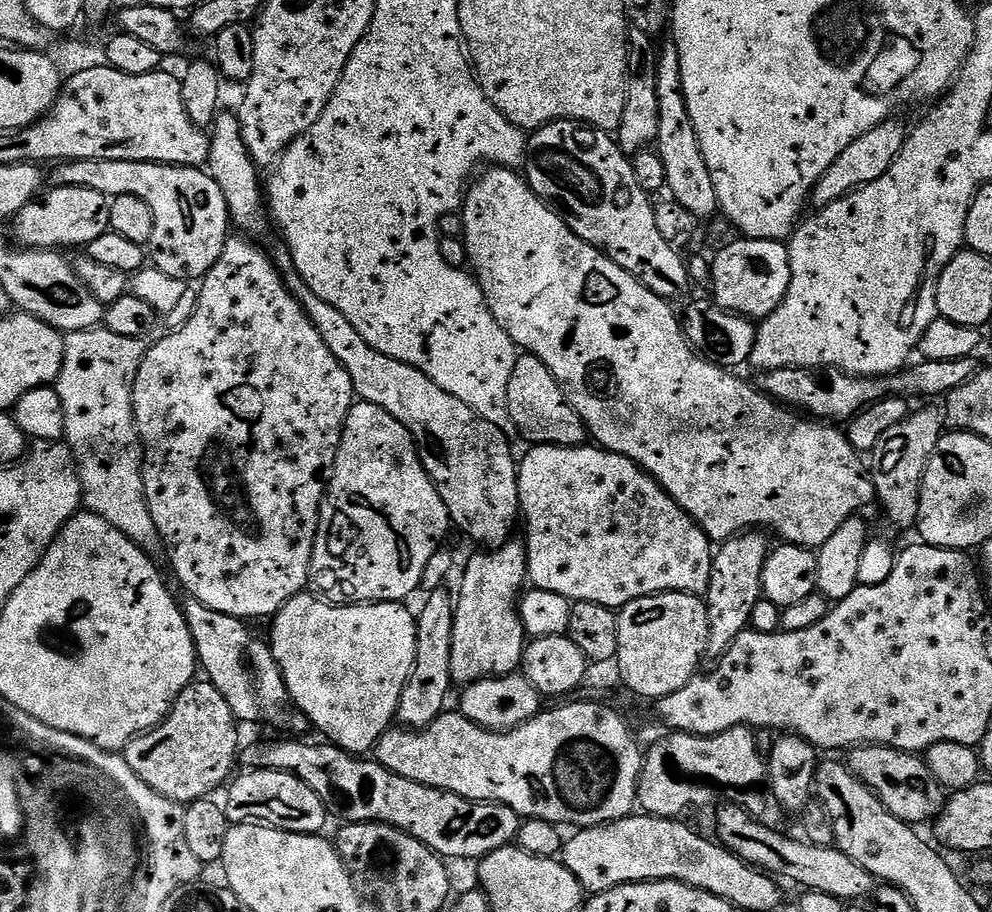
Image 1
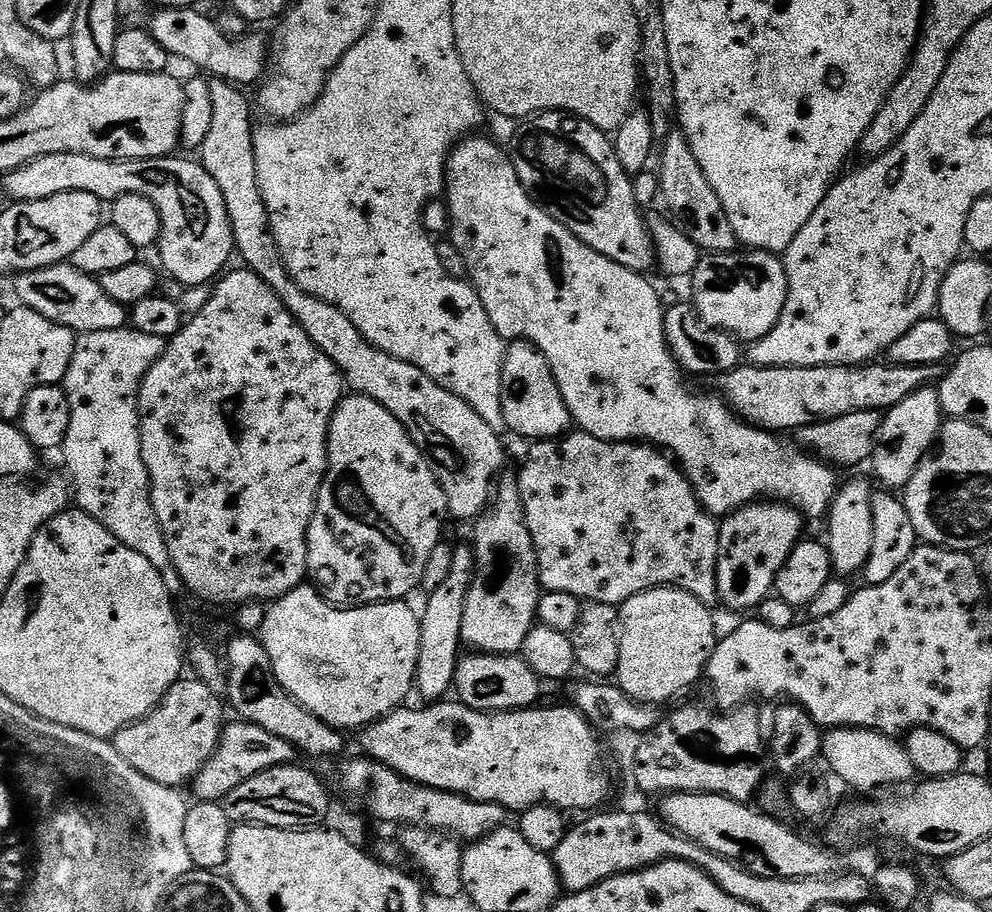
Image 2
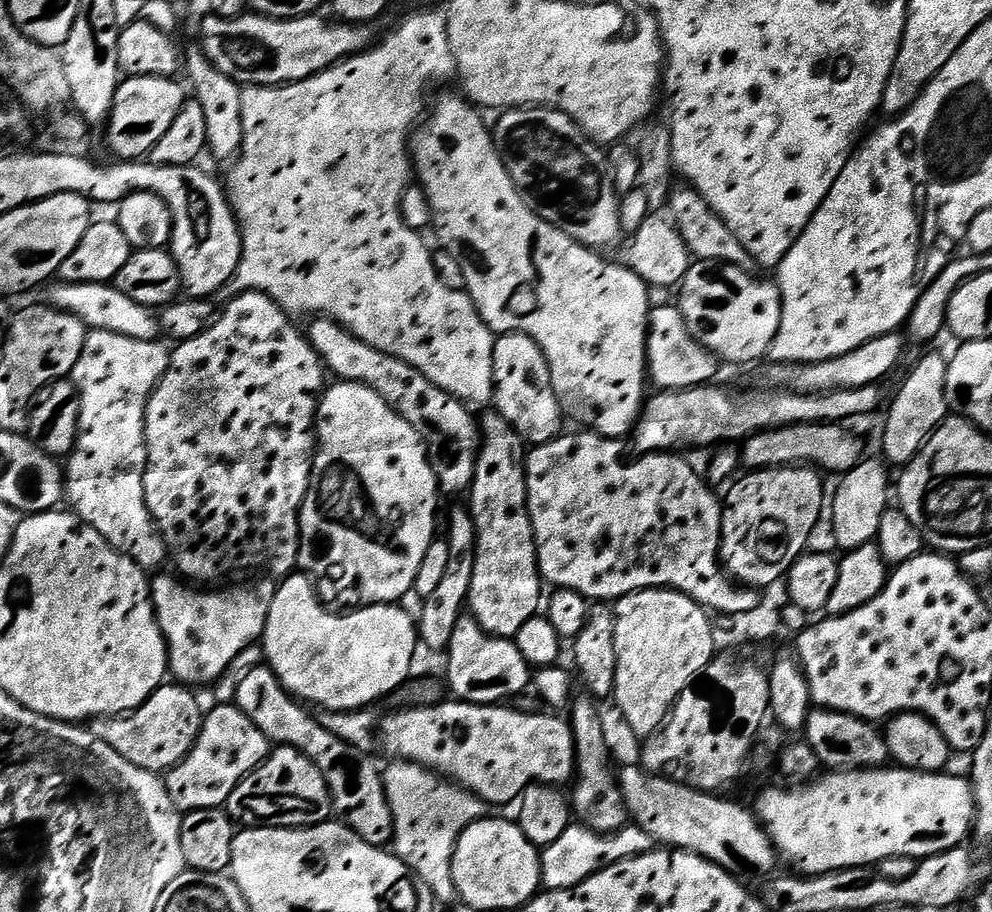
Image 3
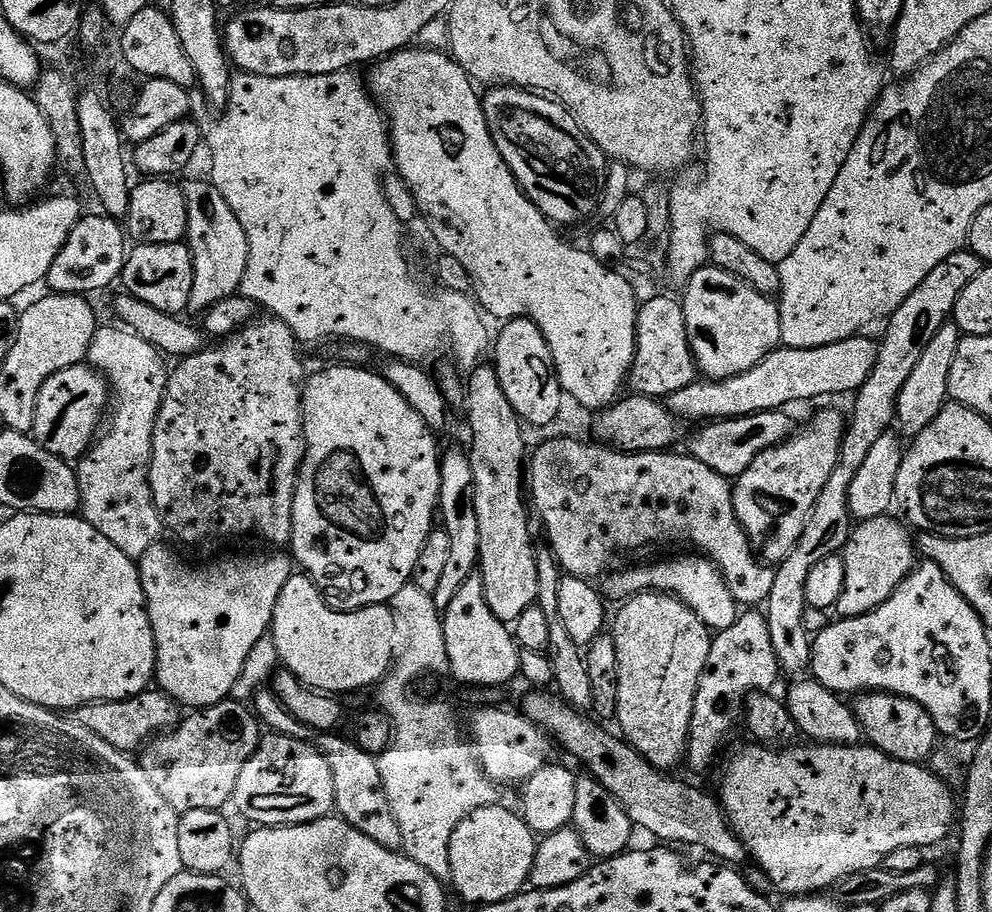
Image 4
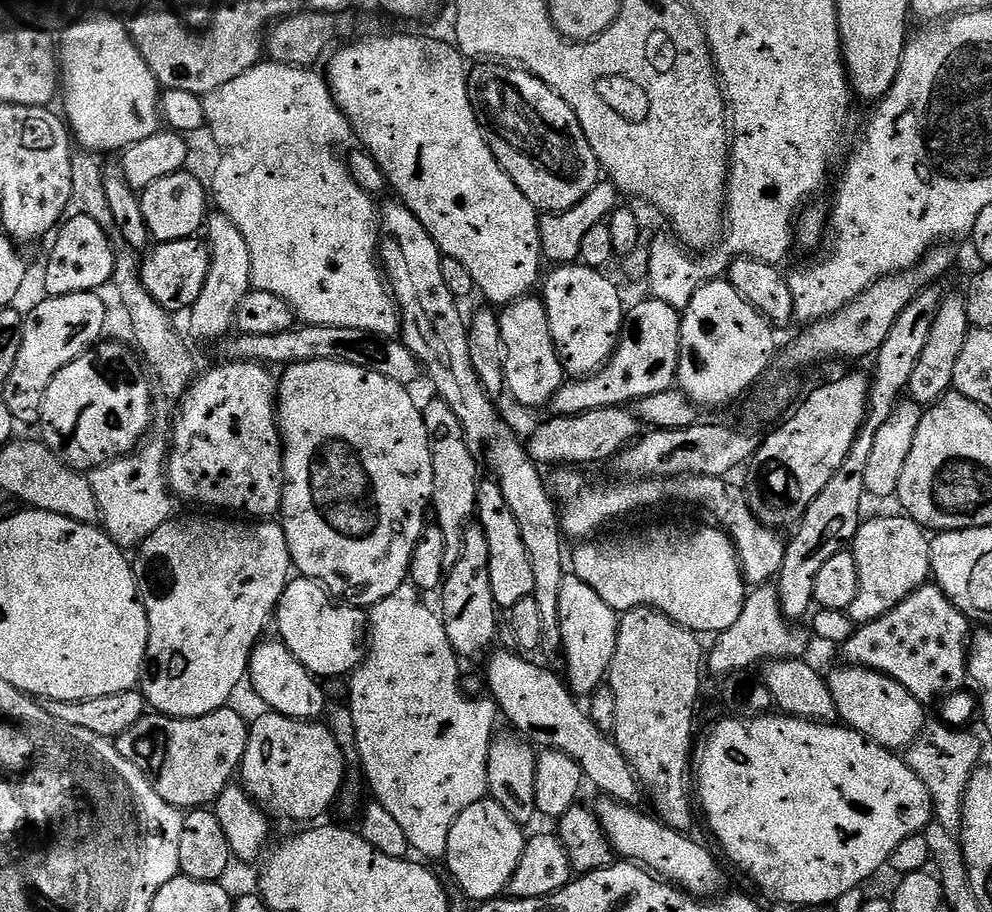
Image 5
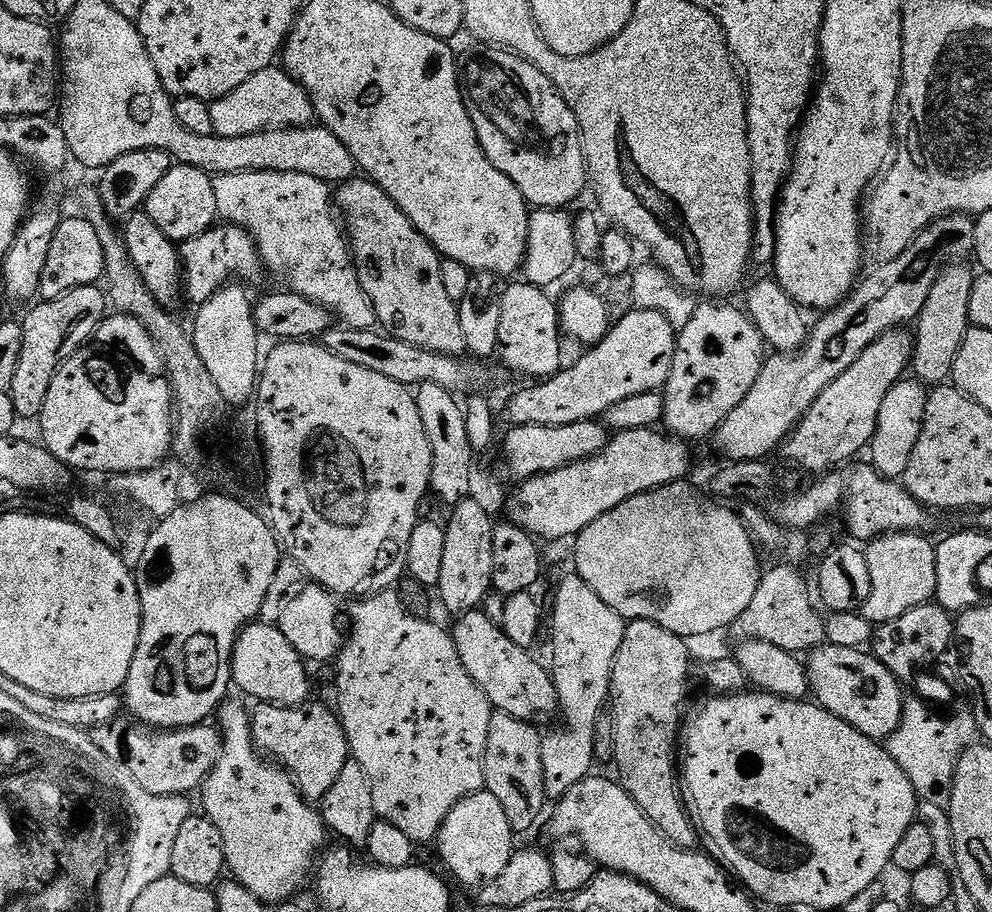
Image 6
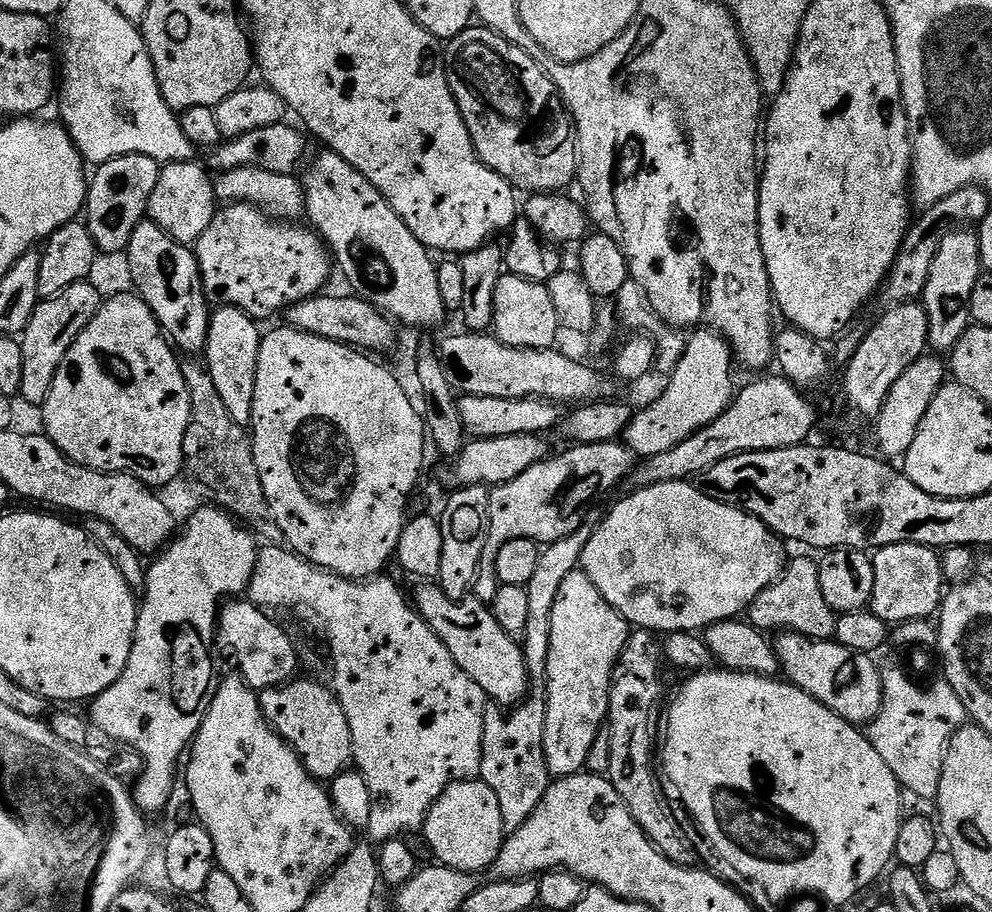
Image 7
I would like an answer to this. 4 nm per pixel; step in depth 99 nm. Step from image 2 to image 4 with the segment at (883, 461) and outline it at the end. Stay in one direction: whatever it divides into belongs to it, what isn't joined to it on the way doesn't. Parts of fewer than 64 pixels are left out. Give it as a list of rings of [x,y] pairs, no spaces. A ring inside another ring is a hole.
[[[944,324],[942,330],[934,334],[930,346],[926,346],[926,351],[922,353],[922,359],[918,361],[914,374],[910,374],[906,386],[902,386],[896,407],[896,424],[905,437],[908,435],[908,438],[914,438],[919,432],[926,430],[926,426],[930,426],[930,422],[934,422],[934,418],[938,418],[940,411],[949,403],[950,366],[954,366],[954,354],[958,354],[961,339],[962,333],[957,324]]]

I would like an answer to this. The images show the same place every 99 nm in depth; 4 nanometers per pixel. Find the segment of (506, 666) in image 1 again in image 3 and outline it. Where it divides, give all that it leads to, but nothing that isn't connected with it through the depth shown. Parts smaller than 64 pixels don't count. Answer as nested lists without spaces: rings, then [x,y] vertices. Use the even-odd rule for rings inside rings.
[[[495,410],[479,417],[478,427],[481,434],[480,441],[480,457],[476,460],[476,474],[472,479],[470,489],[470,497],[472,496],[472,504],[470,503],[470,511],[472,520],[476,524],[476,561],[474,562],[474,578],[470,578],[470,594],[468,595],[467,607],[470,614],[482,627],[489,632],[491,636],[499,636],[501,638],[515,638],[518,630],[522,630],[522,626],[526,626],[526,622],[530,622],[532,616],[537,615],[542,608],[542,596],[540,600],[540,584],[542,585],[542,577],[540,575],[540,563],[536,560],[536,535],[532,529],[532,516],[528,513],[528,470],[526,467],[526,441],[524,437],[518,435],[516,428],[510,422],[506,422],[506,418],[501,416]]]

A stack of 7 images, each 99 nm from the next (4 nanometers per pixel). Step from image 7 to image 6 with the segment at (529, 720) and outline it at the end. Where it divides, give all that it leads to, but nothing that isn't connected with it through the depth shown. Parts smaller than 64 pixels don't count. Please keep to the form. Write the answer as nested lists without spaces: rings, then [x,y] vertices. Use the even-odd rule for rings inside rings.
[[[493,711],[490,722],[490,738],[486,738],[486,758],[484,759],[484,787],[502,806],[510,822],[513,833],[528,832],[536,824],[536,815],[546,805],[544,779],[542,778],[542,732],[537,725],[521,720],[512,720],[504,712]]]

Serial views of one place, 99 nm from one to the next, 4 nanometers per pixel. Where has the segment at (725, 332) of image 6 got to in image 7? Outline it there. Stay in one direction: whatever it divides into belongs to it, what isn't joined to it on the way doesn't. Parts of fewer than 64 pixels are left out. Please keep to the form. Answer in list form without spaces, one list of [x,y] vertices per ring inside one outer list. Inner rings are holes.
[[[700,330],[692,335],[687,337],[682,362],[678,362],[676,369],[667,377],[668,385],[664,393],[649,408],[637,411],[623,432],[623,443],[637,458],[674,450],[674,446],[686,442],[686,438],[693,436],[700,428],[712,424],[714,418],[721,416],[734,399],[732,345],[712,330]]]

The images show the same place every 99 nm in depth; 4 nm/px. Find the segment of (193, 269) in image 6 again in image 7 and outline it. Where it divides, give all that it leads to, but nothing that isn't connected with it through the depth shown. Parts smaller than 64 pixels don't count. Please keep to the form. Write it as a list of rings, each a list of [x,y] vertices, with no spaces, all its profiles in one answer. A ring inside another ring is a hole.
[[[232,202],[221,207],[210,226],[206,226],[206,234],[202,234],[202,238],[198,238],[194,245],[196,261],[209,301],[237,308],[257,321],[264,322],[267,316],[280,311],[283,313],[299,300],[308,300],[317,295],[323,289],[320,287],[327,282],[328,275],[334,272],[334,260],[323,239],[315,231],[303,232],[296,227],[300,226],[273,218],[255,204]]]

